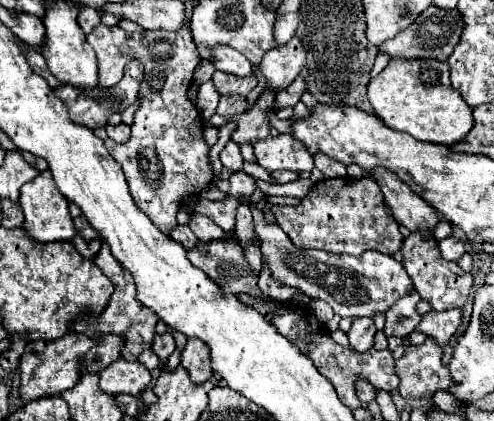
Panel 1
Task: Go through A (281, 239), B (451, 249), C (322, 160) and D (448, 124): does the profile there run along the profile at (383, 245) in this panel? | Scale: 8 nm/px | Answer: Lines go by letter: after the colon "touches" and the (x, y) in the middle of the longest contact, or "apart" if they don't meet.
A: touches (329, 251)
B: apart
C: touches (335, 177)
D: apart

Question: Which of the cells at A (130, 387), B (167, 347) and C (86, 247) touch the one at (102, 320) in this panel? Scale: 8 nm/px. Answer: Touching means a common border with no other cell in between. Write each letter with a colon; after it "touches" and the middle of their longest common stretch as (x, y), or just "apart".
A: touches (128, 360)
B: touches (152, 341)
C: touches (97, 251)

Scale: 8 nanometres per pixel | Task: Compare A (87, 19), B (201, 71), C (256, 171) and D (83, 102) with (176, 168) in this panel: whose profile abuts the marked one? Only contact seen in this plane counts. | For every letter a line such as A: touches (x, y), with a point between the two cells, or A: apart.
A: touches (93, 28)
B: touches (194, 70)
C: apart
D: touches (124, 74)

